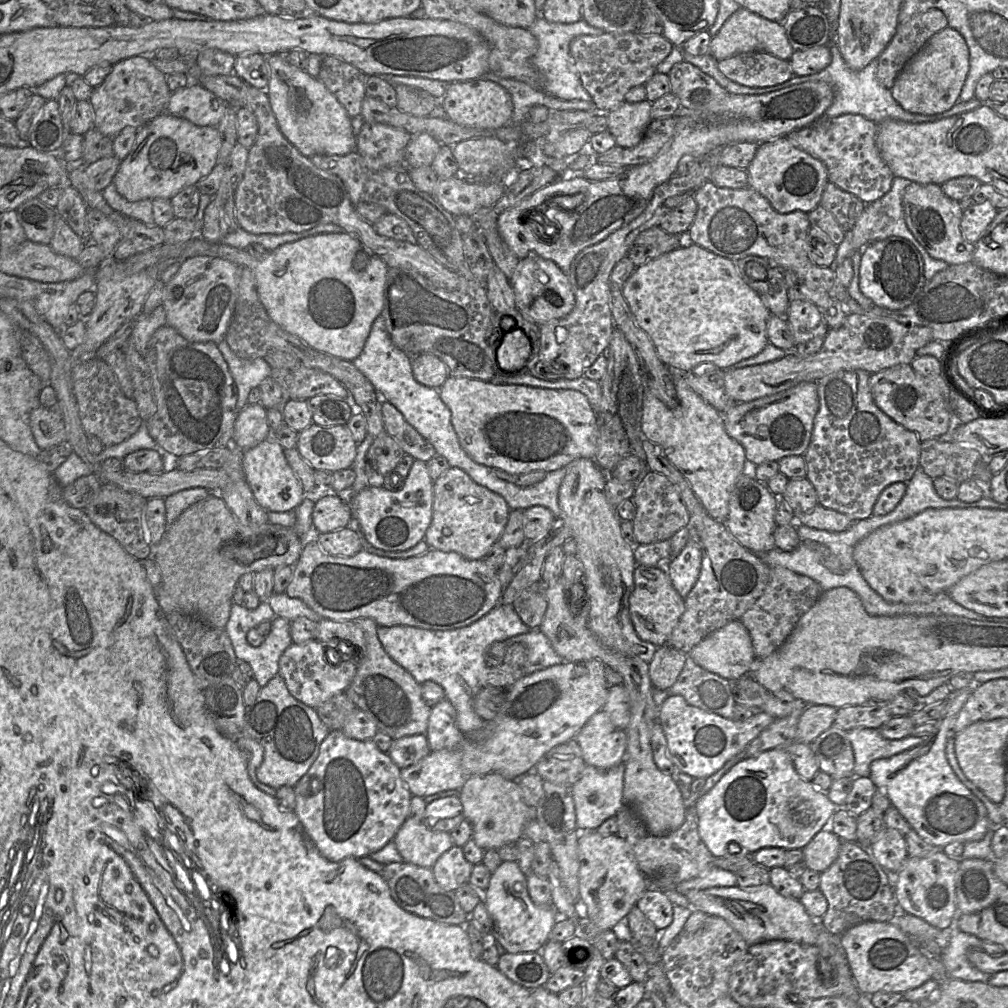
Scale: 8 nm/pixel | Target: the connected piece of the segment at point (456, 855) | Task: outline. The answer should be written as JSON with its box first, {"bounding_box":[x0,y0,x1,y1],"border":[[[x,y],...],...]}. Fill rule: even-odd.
{"bounding_box":[431,845,473,891],"border":[[[454,845],[438,858],[431,870],[438,885],[455,891],[469,883],[473,866],[465,859],[463,849]]]}

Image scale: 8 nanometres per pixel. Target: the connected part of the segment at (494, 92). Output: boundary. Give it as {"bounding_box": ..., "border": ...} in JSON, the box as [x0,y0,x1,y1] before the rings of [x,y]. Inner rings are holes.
{"bounding_box":[441,77,513,130],"border":[[[485,77],[450,83],[441,103],[449,120],[479,129],[495,130],[503,127],[510,123],[513,113],[513,102],[508,91]]]}

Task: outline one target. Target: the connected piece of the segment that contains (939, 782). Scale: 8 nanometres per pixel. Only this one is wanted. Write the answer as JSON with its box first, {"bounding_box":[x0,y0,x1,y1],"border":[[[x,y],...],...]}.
{"bounding_box":[869,685,992,849],"border":[[[974,685],[951,691],[944,715],[936,722],[933,733],[921,736],[925,741],[890,758],[876,759],[870,765],[869,777],[874,785],[886,793],[891,804],[899,810],[911,828],[935,848],[942,849],[954,841],[966,843],[981,840],[992,826],[985,805],[960,781],[946,758],[946,743],[952,736],[956,716],[972,693]]]}

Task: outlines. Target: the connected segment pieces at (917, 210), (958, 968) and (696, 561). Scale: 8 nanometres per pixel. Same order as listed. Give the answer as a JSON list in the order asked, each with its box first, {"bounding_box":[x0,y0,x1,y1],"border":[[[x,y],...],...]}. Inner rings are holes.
[{"bounding_box":[902,182,974,265],"border":[[[911,182],[905,189],[902,204],[908,229],[931,257],[949,265],[973,262],[974,244],[966,241],[960,230],[963,210],[959,201],[944,194],[941,185]]]},{"bounding_box":[940,930,990,982],"border":[[[957,930],[942,950],[940,960],[948,977],[969,982],[988,982],[990,974],[978,970],[967,959],[969,948],[982,948],[982,940]]]},{"bounding_box":[666,538,702,599],"border":[[[690,538],[681,552],[666,563],[666,570],[672,585],[685,599],[696,583],[702,562],[702,549],[698,542]]]}]

